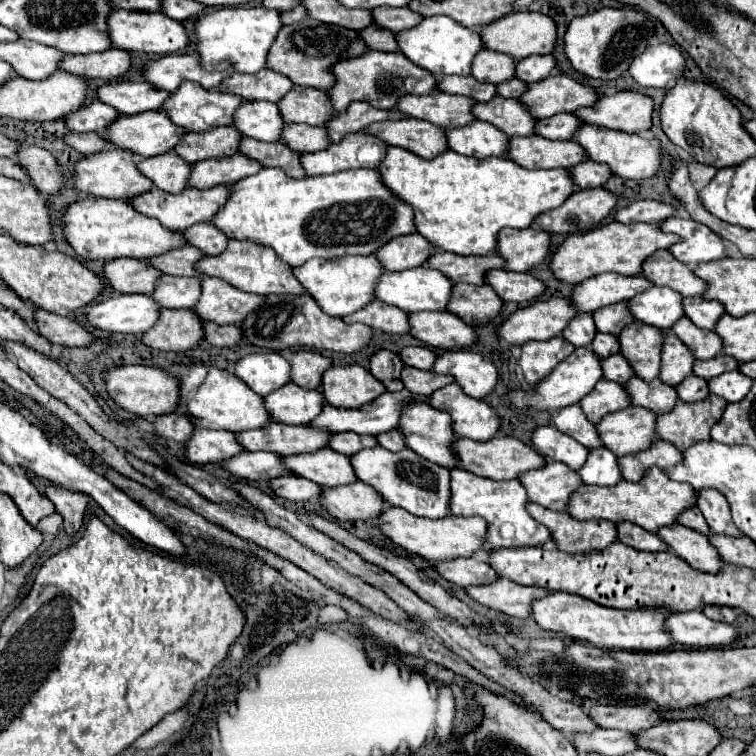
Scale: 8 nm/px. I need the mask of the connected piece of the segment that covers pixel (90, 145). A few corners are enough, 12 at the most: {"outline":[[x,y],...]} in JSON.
{"outline":[[70,133],[66,143],[82,155],[108,149],[100,133]]}

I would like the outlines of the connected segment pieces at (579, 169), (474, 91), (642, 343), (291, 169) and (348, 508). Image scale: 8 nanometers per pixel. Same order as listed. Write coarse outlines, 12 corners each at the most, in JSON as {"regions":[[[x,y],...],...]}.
{"regions":[[[582,161],[570,169],[580,189],[602,187],[610,177],[606,165]],[[442,77],[438,89],[490,101],[498,95],[496,85],[474,77]],[[640,321],[620,333],[620,351],[644,381],[660,373],[662,337]],[[244,137],[240,153],[290,177],[306,177],[300,153]],[[356,481],[322,491],[340,521],[372,521],[386,501]]]}

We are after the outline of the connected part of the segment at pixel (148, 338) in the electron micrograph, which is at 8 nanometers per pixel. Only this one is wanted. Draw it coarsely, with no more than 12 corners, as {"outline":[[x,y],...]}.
{"outline":[[162,309],[142,341],[160,351],[202,343],[204,321],[192,309]]}

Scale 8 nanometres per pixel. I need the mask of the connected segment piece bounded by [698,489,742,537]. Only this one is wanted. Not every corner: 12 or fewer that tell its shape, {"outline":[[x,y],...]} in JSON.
{"outline":[[698,491],[698,509],[712,533],[740,537],[722,493]]}

